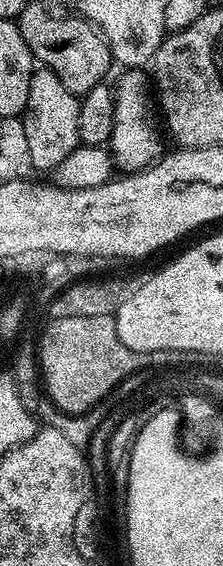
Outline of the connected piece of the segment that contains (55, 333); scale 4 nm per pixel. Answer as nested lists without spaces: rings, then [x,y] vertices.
[[[115,316],[58,318],[47,324],[44,334],[38,337],[39,376],[46,397],[64,413],[83,415],[99,406],[103,397],[113,392],[113,381],[119,381],[129,370],[168,357],[168,349],[159,349],[156,357],[132,357],[132,349],[118,339]]]

